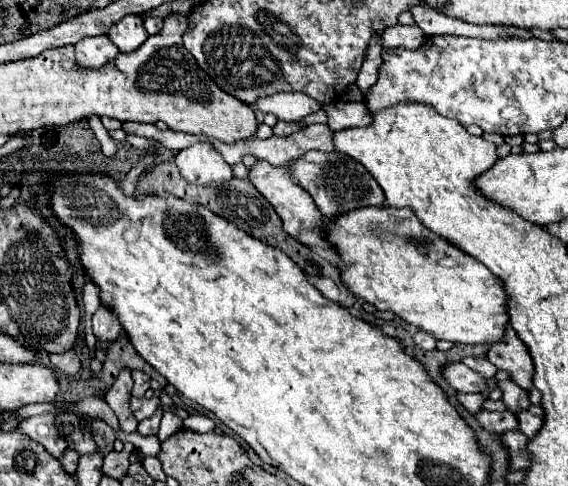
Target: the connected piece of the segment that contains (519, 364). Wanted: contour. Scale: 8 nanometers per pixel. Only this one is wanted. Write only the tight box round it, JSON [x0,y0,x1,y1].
[487,325,533,391]

